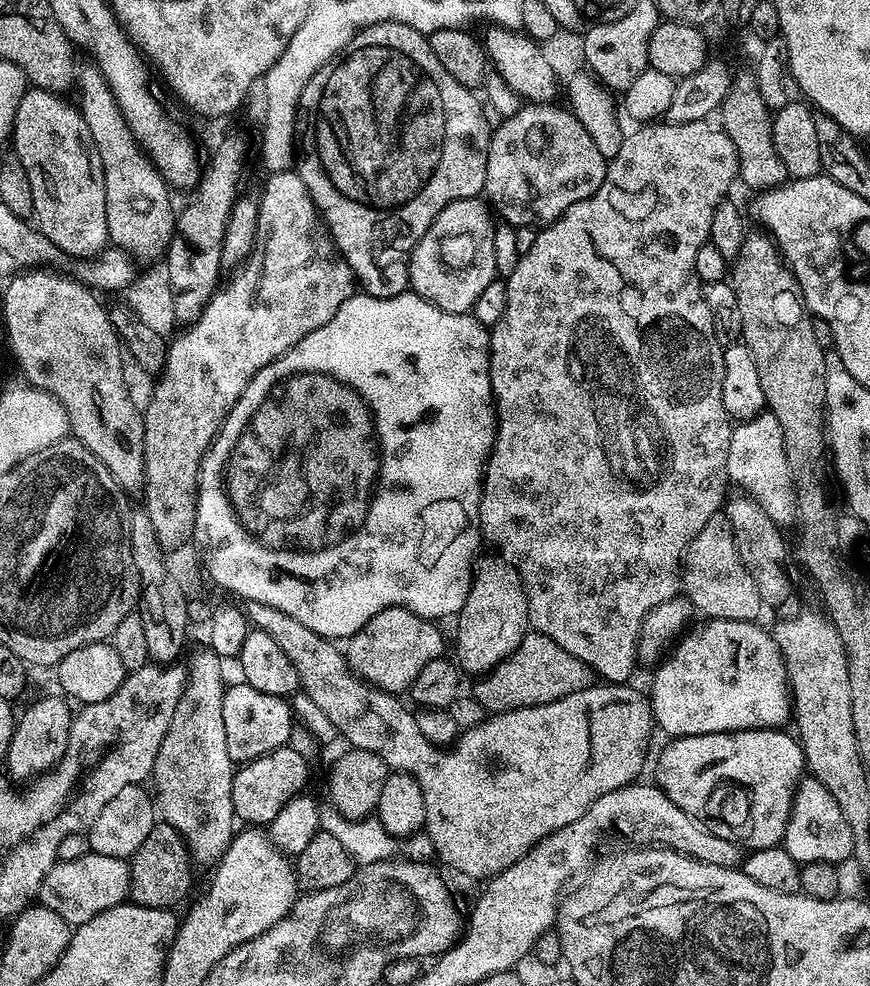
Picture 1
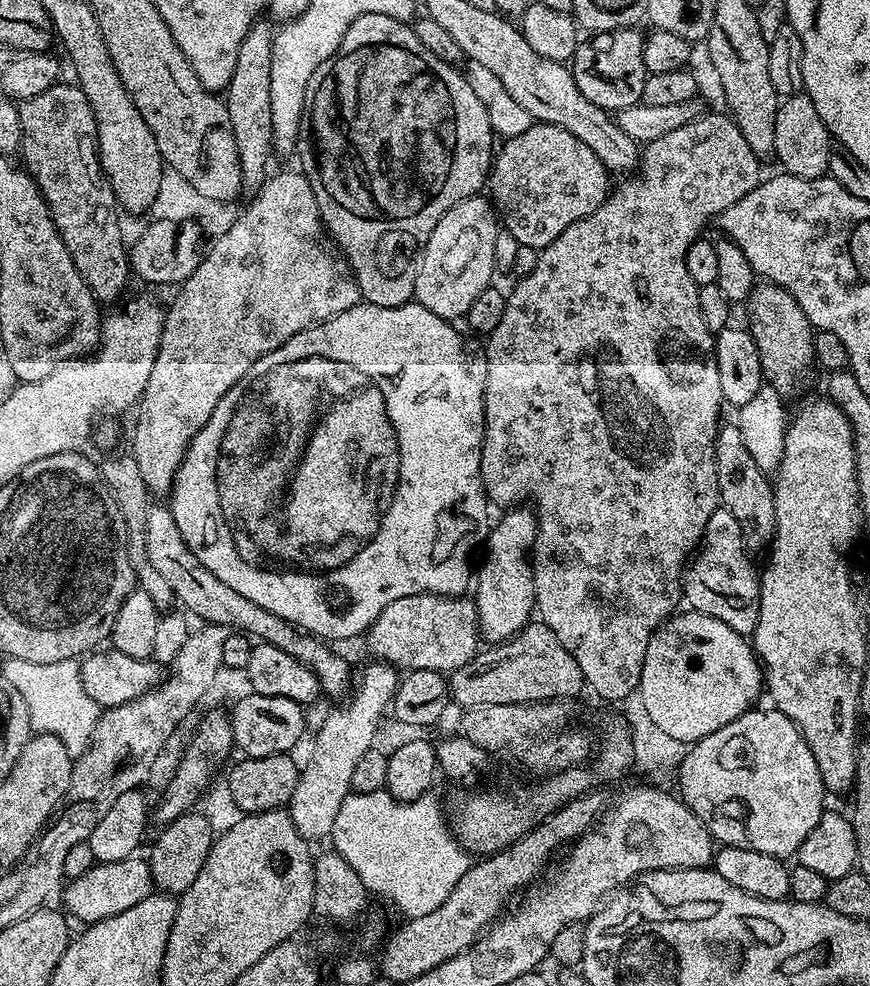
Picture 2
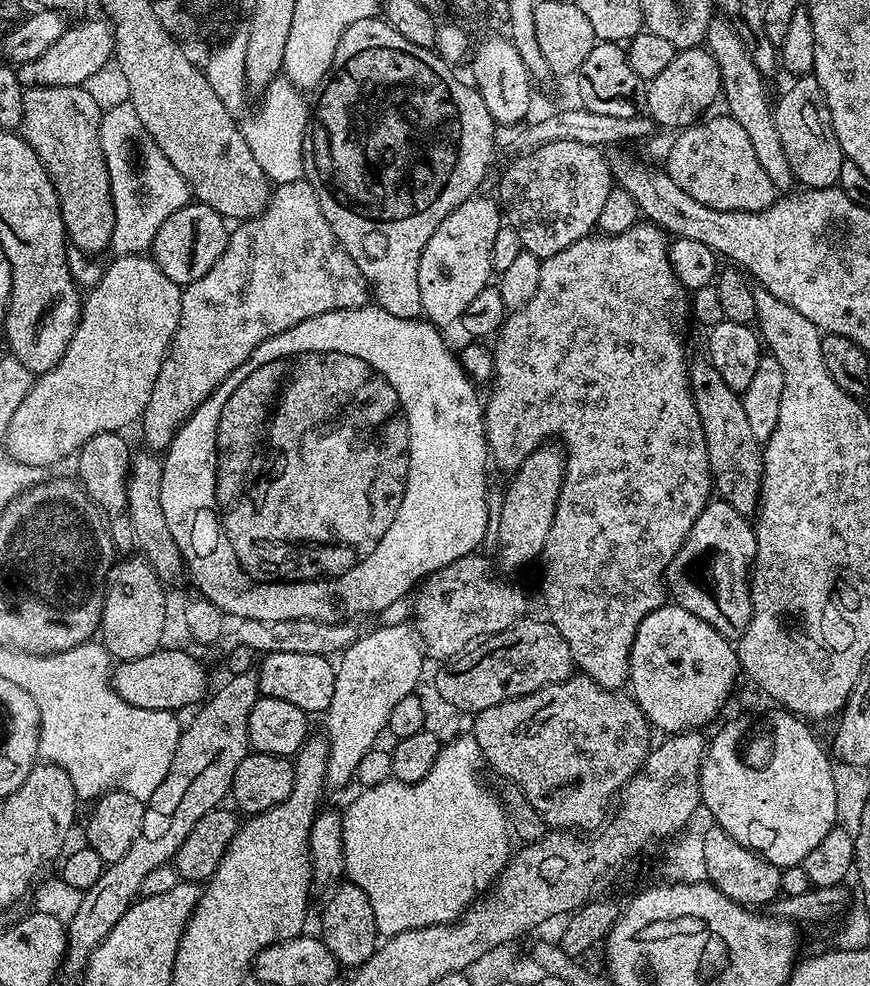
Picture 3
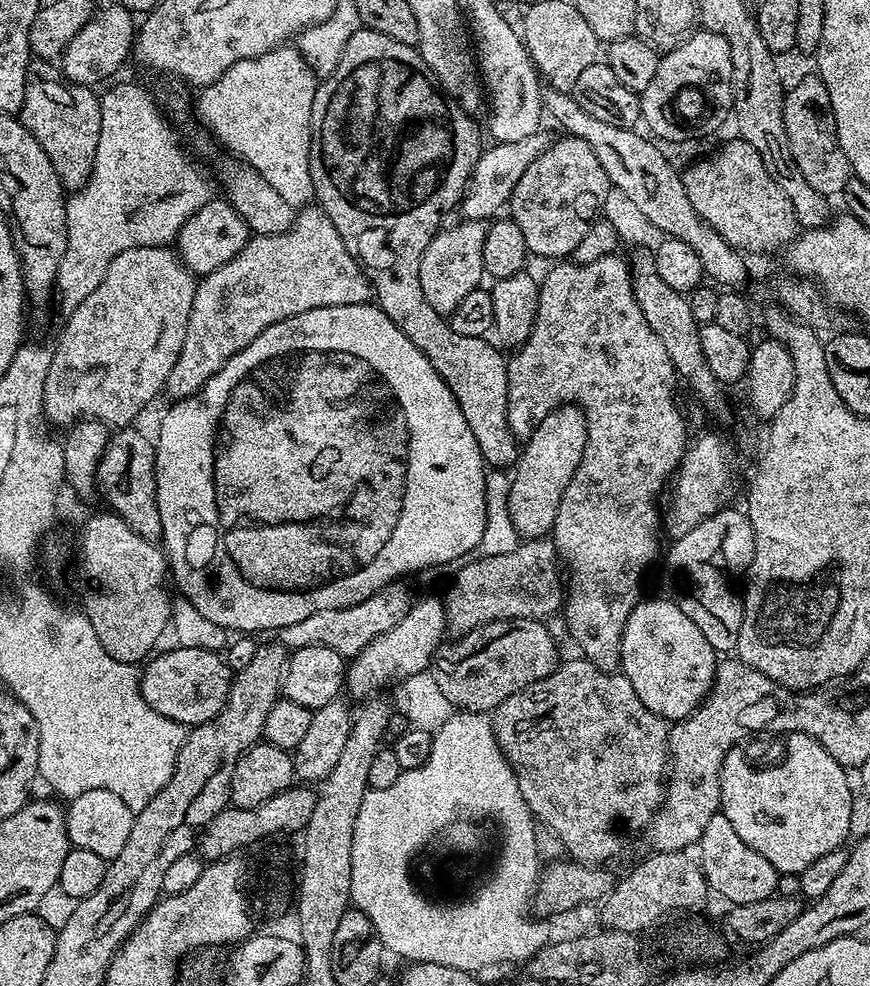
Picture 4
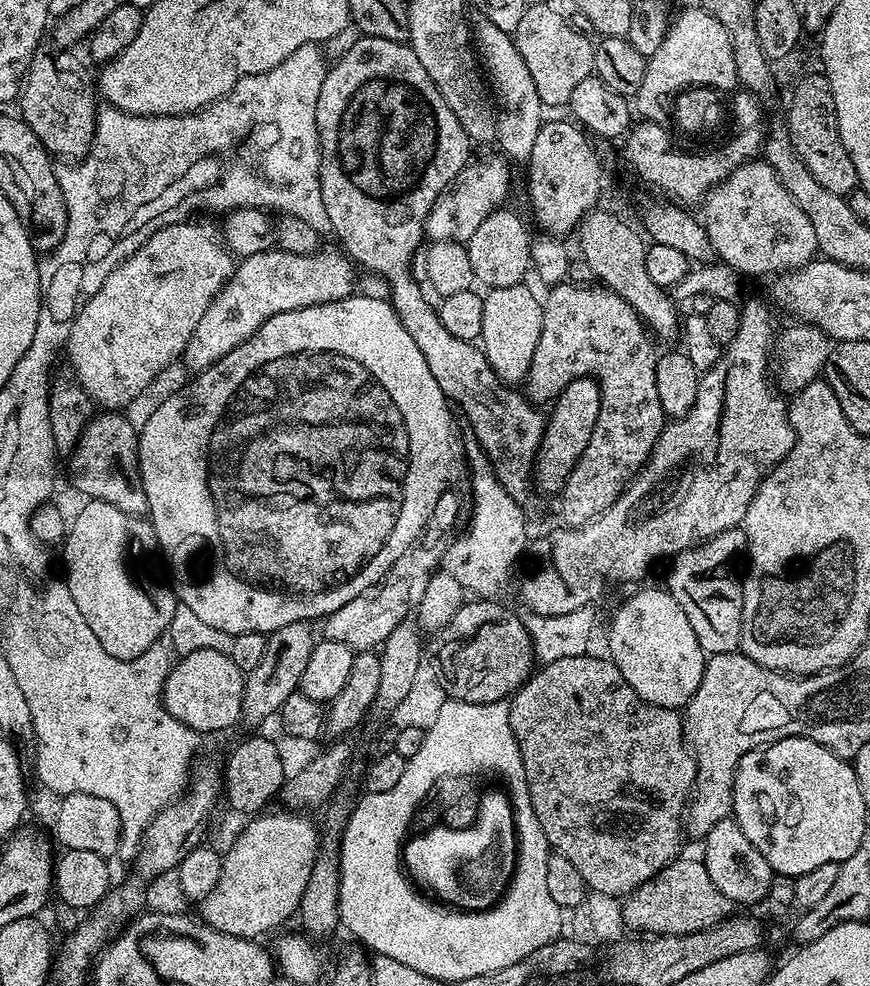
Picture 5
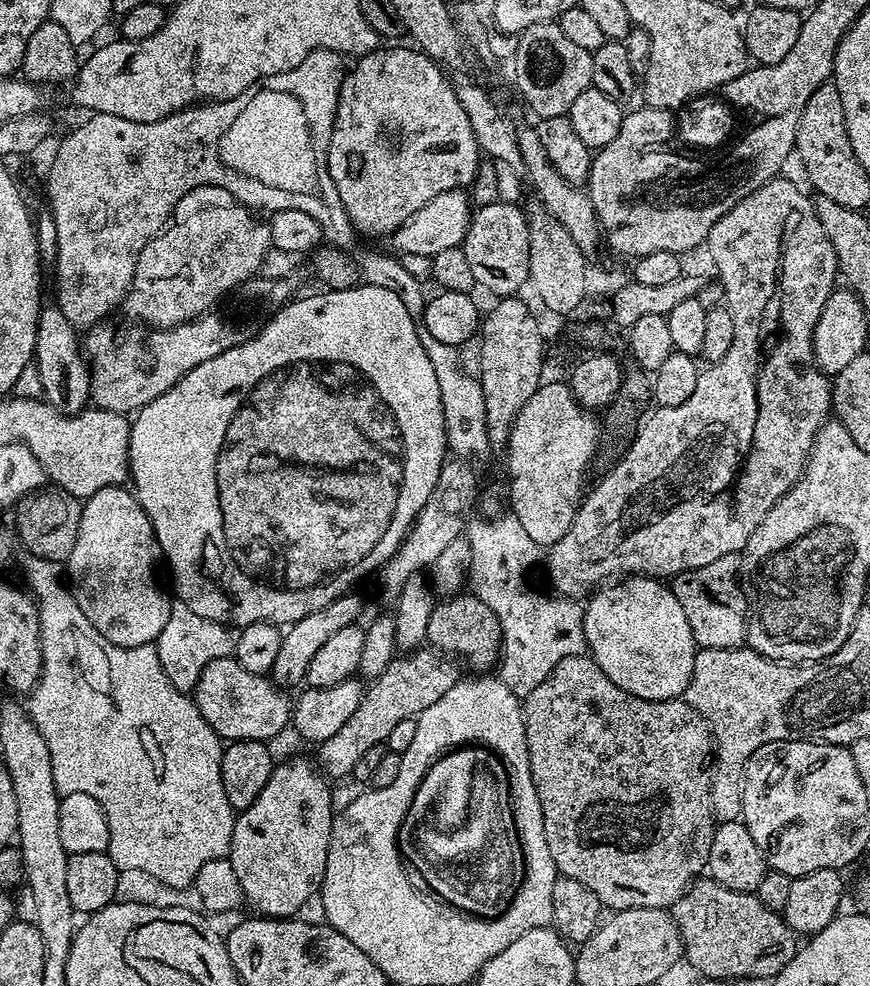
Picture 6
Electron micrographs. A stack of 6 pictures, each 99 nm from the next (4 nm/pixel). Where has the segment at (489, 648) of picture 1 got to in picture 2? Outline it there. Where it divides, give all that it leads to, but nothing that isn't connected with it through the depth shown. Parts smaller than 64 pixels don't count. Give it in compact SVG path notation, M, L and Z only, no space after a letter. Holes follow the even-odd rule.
M517 506L507 509L500 521L491 525L482 545L484 561L474 572L474 603L480 623L481 637L495 646L511 640L533 619L536 606L534 578L530 553L536 545L536 513L531 507Z

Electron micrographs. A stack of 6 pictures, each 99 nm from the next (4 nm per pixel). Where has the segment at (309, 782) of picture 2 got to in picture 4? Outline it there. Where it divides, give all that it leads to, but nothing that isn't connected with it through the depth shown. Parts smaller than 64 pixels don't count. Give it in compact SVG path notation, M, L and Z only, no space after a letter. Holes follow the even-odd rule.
M432 596L425 600L417 599L393 629L374 638L357 656L353 656L346 668L347 691L359 698L371 698L383 693L387 684L395 685L425 671L445 639L447 625L443 599L436 597L435 600Z

